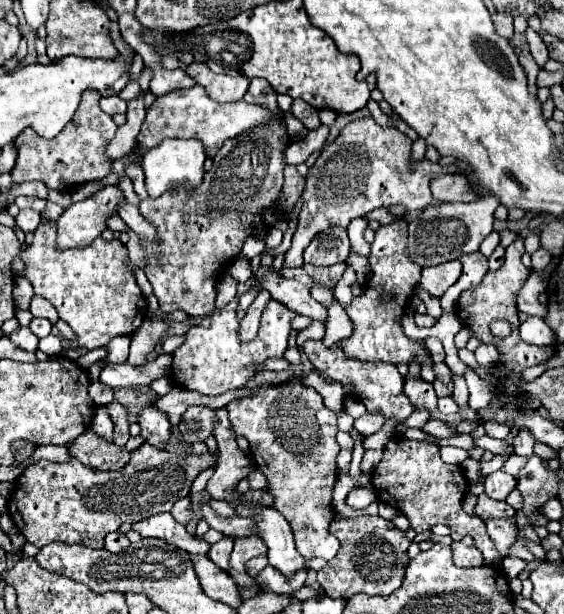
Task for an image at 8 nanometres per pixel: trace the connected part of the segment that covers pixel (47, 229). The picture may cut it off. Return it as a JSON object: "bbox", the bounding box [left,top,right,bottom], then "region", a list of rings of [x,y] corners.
{"bbox":[20,221,148,347],"region":[[[48,221],[38,225],[34,243],[20,253],[20,259],[26,267],[24,277],[32,283],[34,293],[48,299],[60,319],[72,327],[78,347],[104,347],[110,339],[130,335],[142,325],[148,311],[146,299],[136,283],[128,251],[118,239],[108,241],[98,236],[85,248],[58,249],[56,221]]]}

